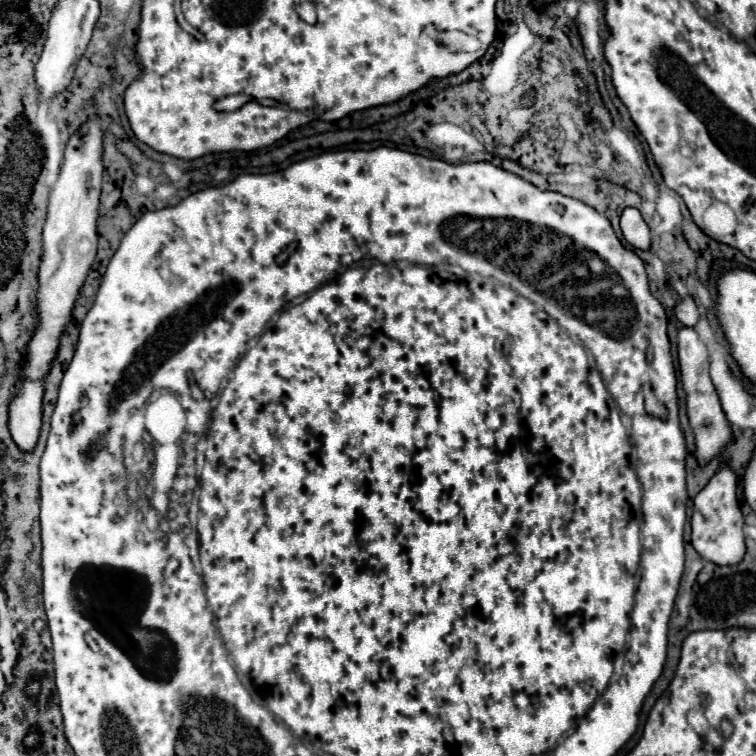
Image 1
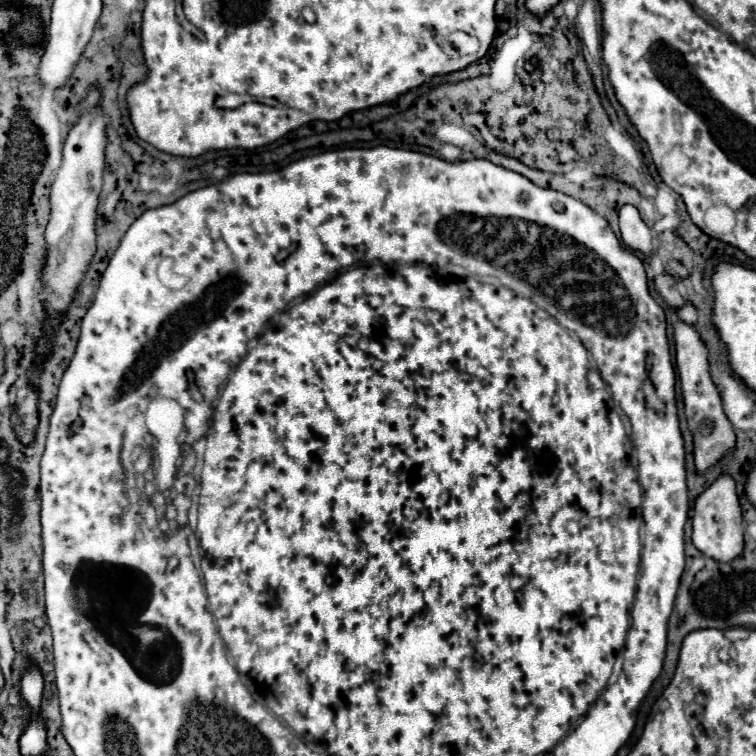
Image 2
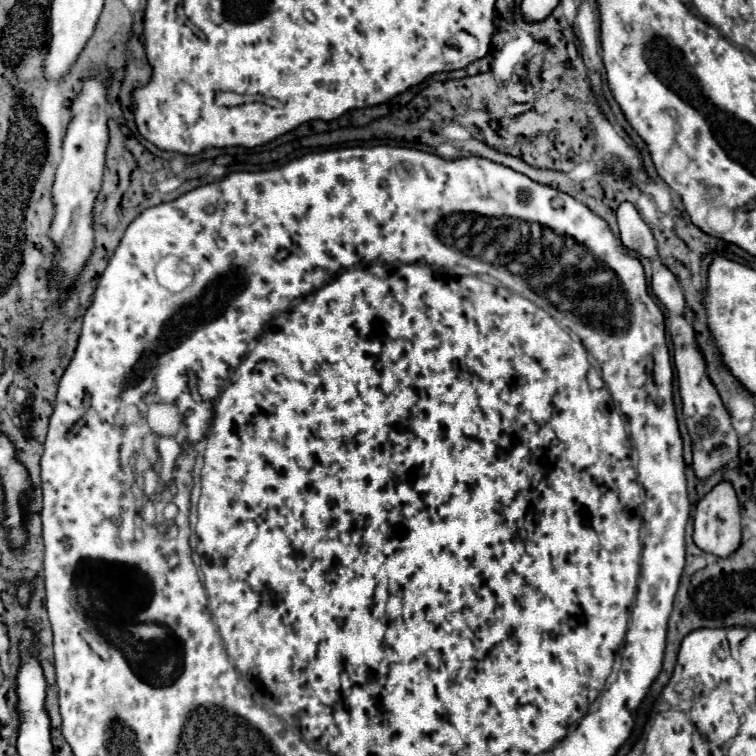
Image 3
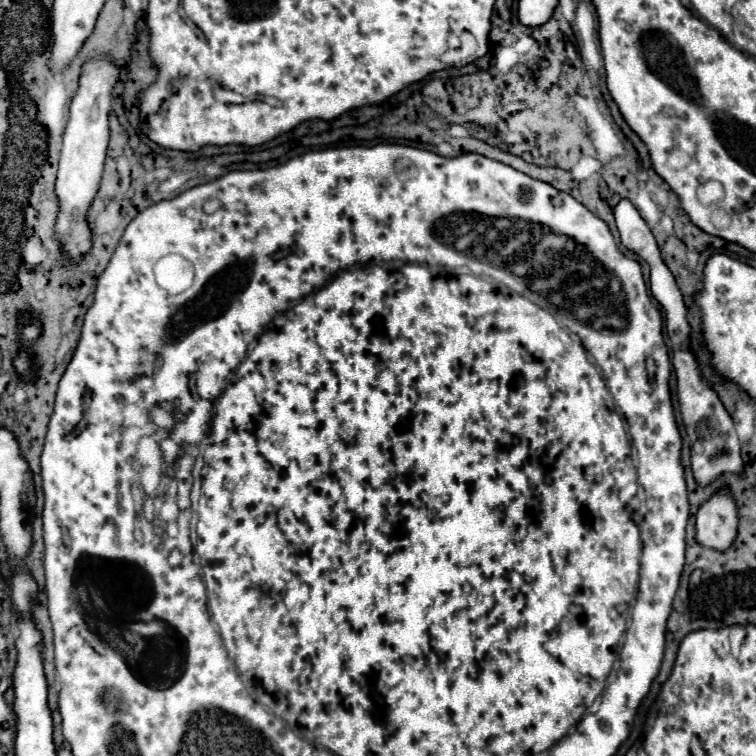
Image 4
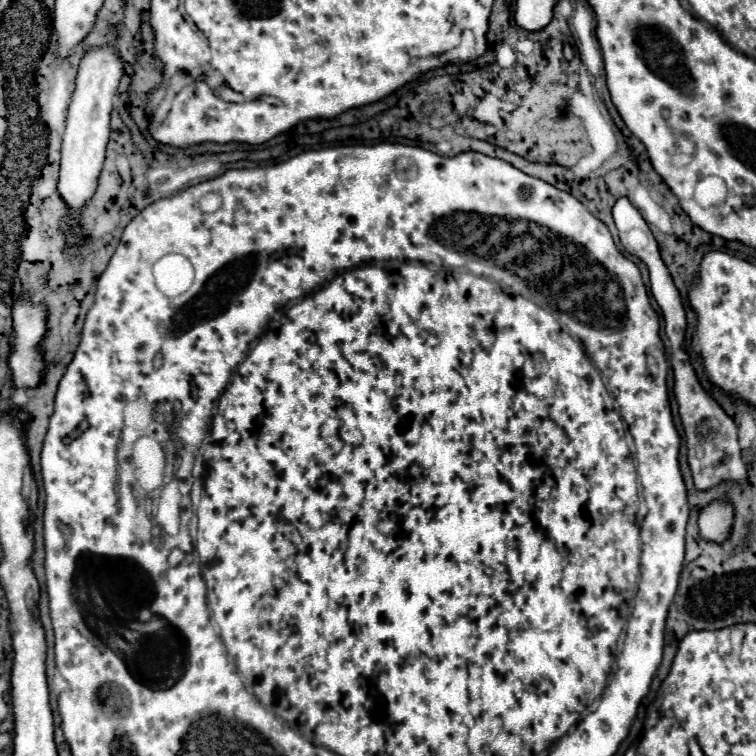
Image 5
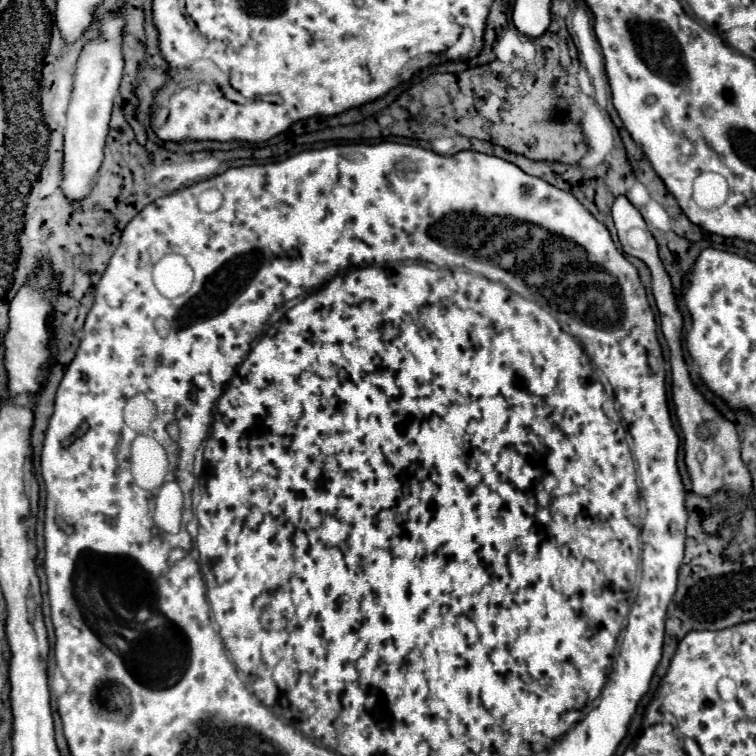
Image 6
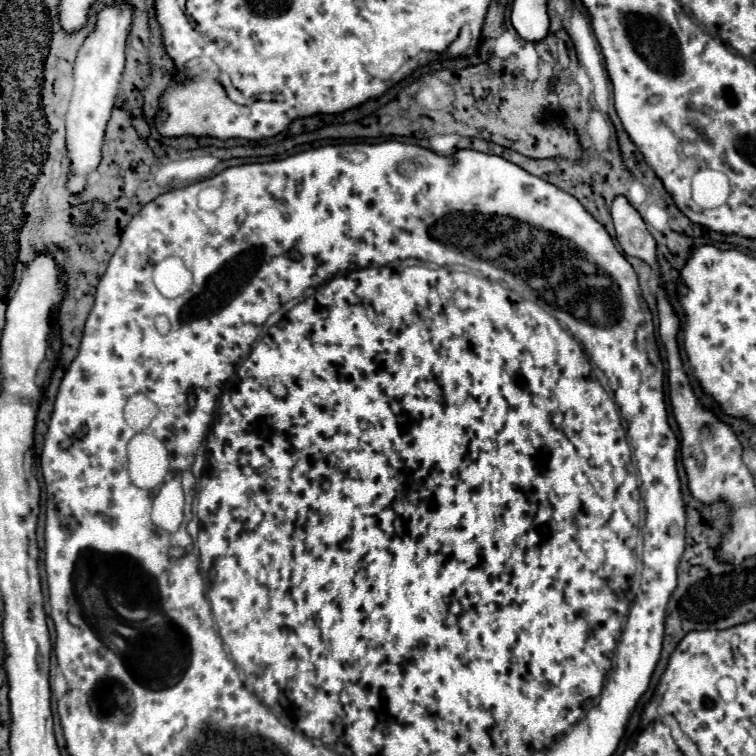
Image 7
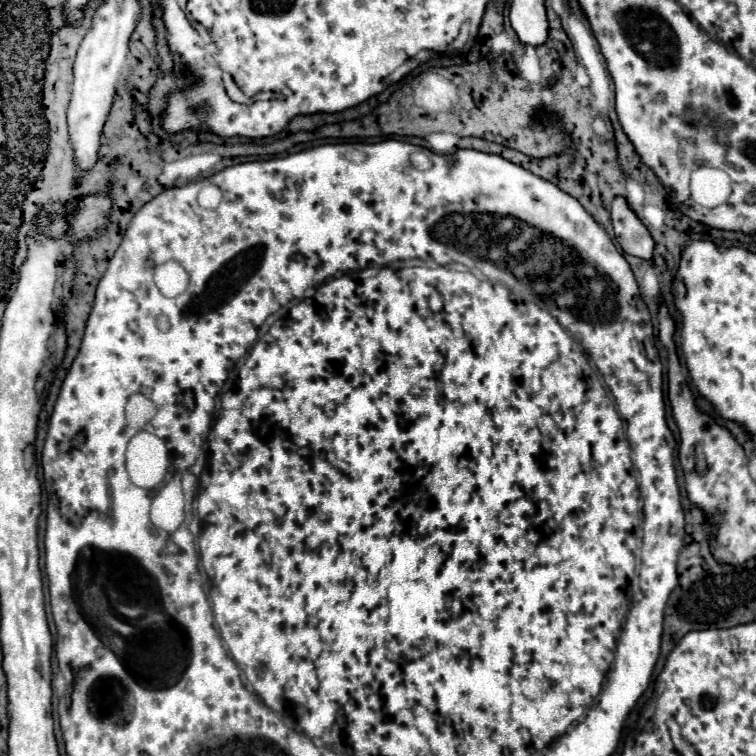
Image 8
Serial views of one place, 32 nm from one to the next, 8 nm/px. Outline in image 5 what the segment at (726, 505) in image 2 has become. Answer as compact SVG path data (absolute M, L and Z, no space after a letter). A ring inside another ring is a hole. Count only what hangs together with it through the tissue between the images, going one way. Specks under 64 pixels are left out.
M712 504L710 508L704 508L698 518L700 536L708 536L708 540L722 542L728 536L728 530L732 528L732 508L724 504Z

